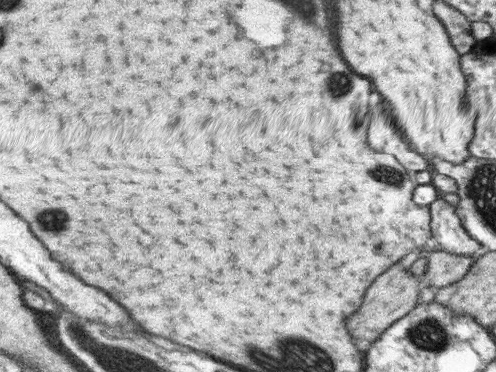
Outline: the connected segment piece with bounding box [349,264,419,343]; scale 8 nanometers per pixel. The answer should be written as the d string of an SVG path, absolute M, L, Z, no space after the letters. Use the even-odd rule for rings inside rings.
M401 264L391 266L389 272L381 274L381 278L375 278L371 286L365 290L365 306L357 310L357 314L349 316L349 330L353 330L353 338L363 338L367 342L377 340L389 326L407 313L411 312L417 302L417 282L415 277L401 268Z

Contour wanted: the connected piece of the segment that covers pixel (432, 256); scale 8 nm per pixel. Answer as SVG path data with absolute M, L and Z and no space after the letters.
M431 251L427 256L427 270L423 274L427 279L427 284L423 287L441 289L460 281L463 274L468 273L477 256L457 255L445 251Z

